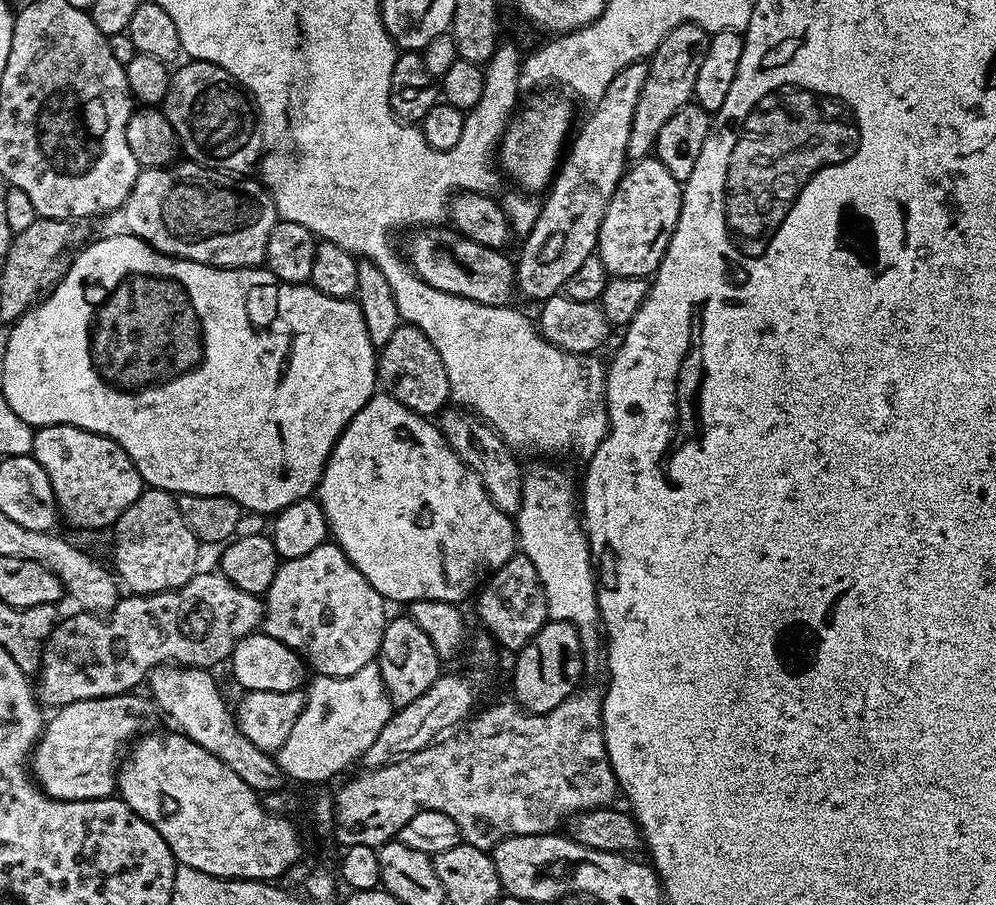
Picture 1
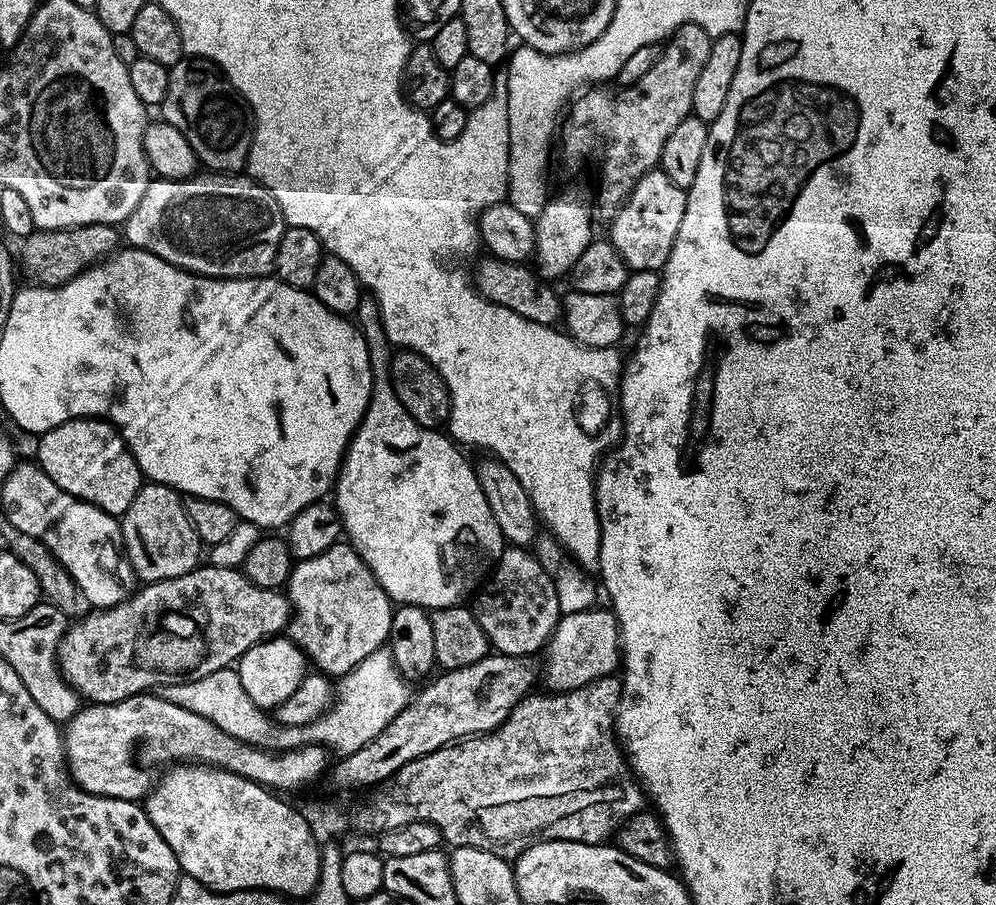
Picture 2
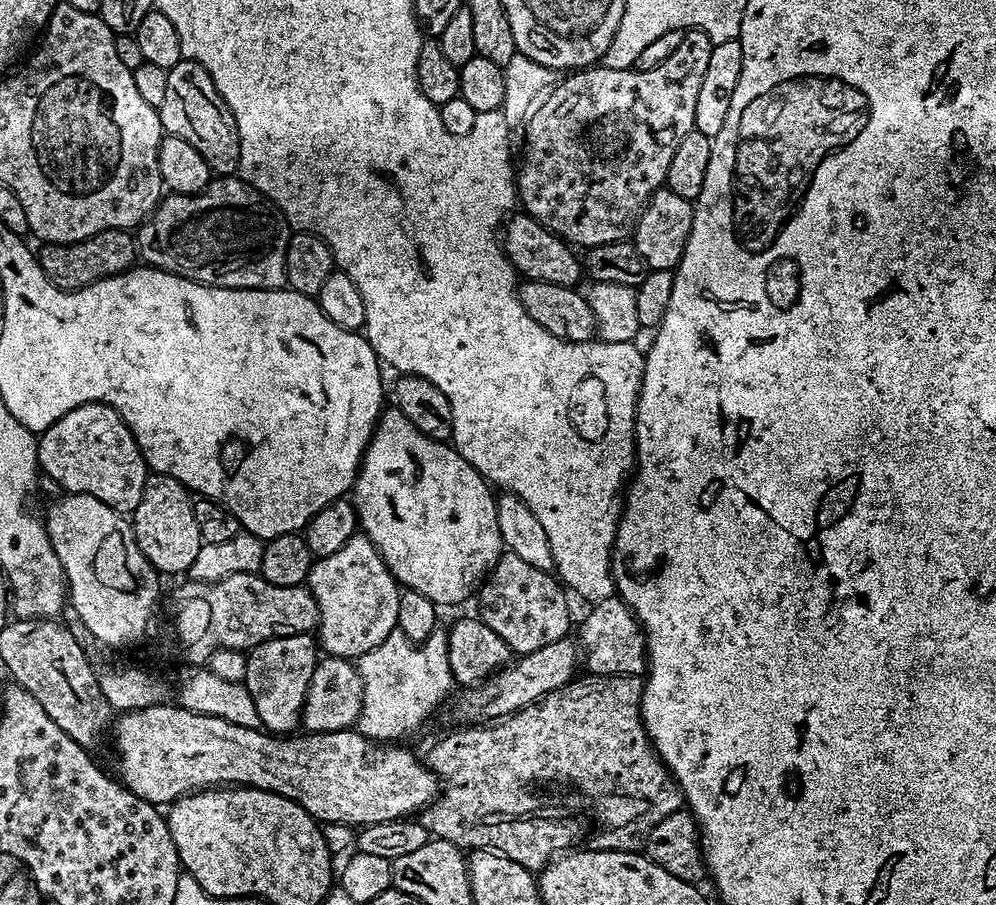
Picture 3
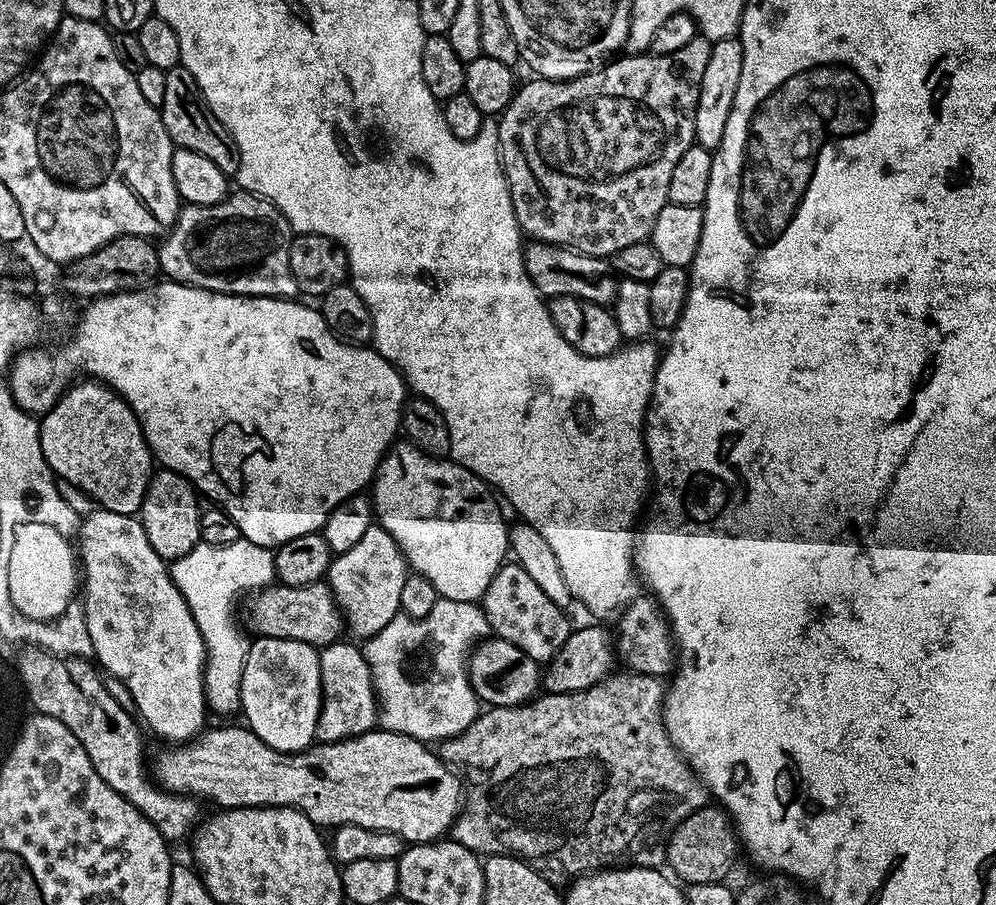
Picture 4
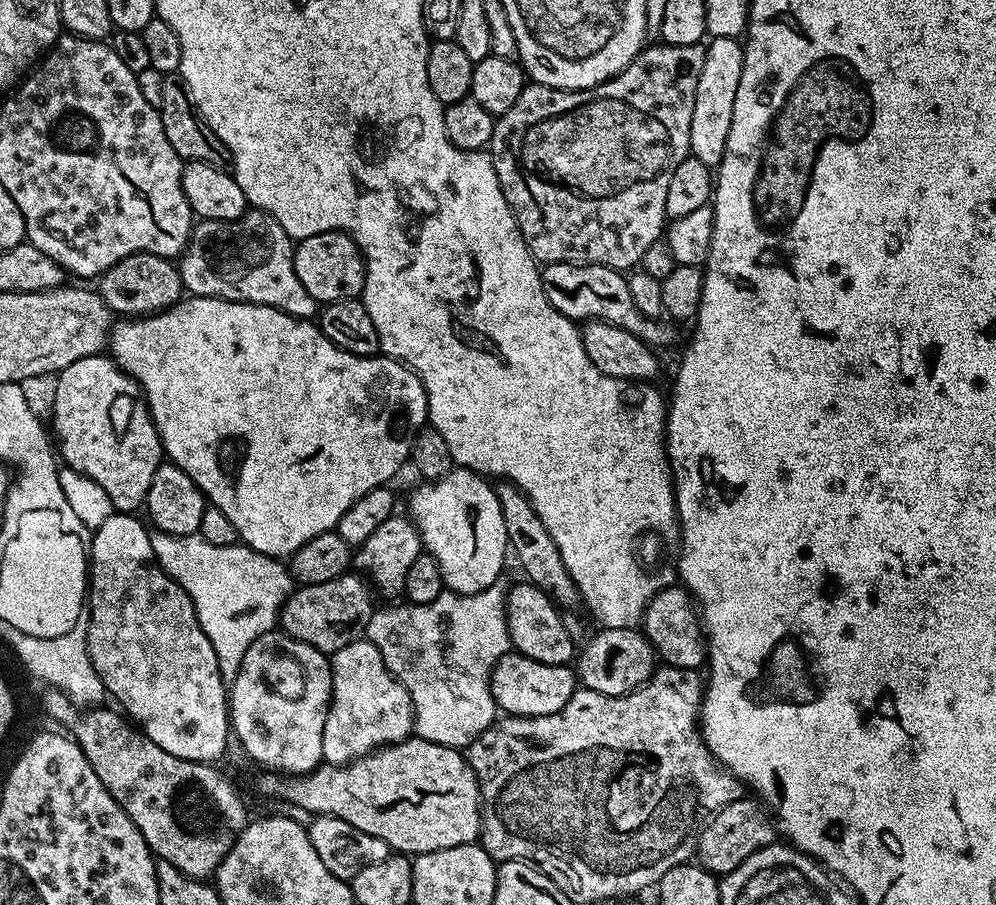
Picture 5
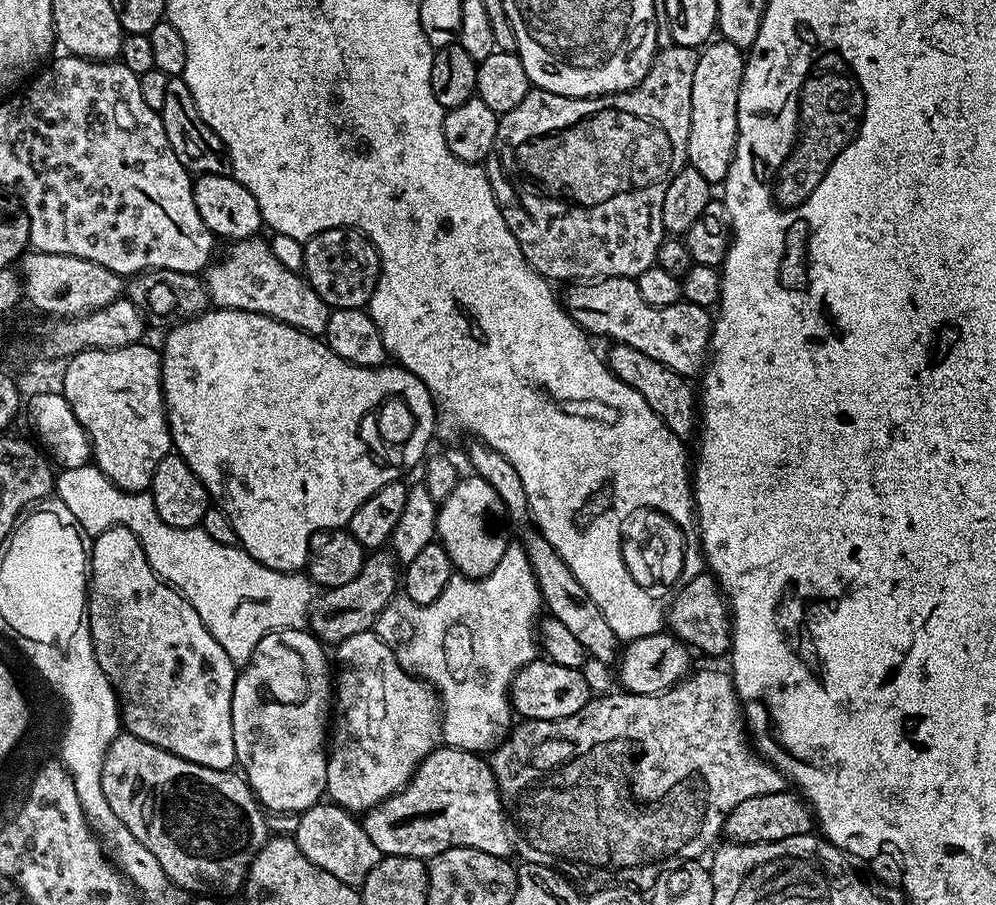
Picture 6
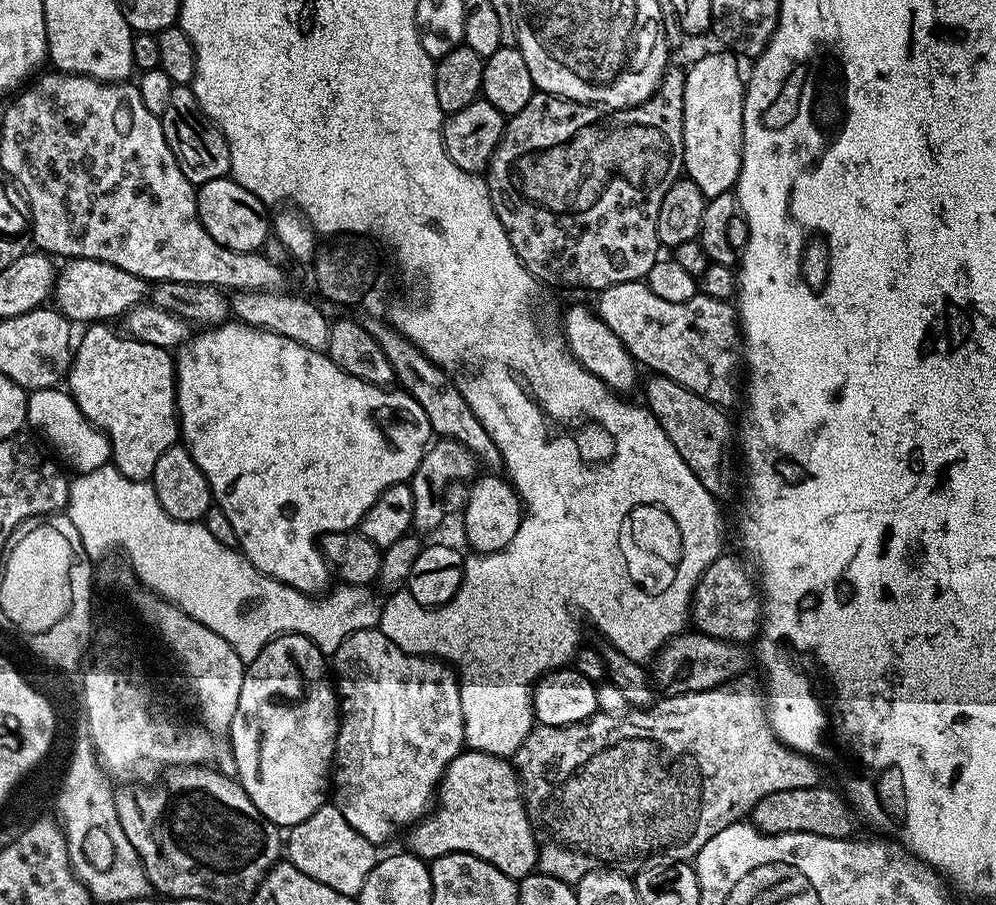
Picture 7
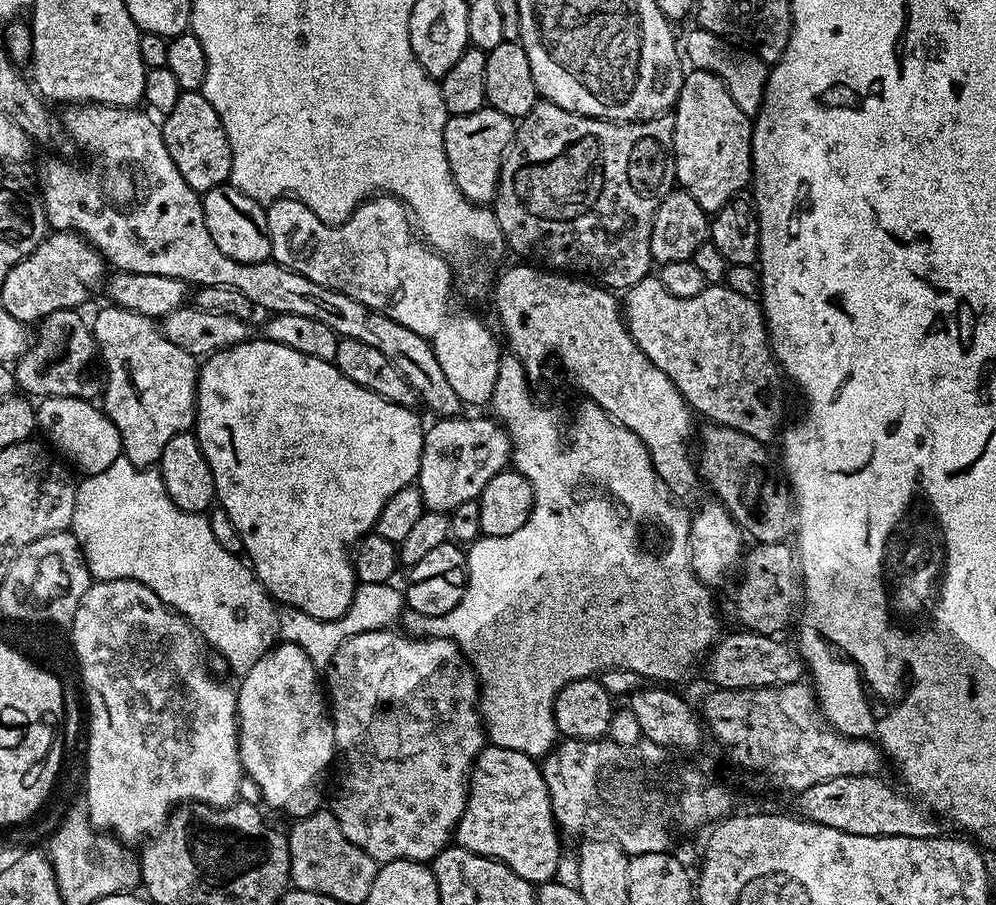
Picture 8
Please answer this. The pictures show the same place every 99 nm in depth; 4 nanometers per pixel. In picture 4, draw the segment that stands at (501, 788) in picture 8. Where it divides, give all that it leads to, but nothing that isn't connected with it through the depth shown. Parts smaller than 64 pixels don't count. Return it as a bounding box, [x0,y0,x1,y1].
[154,726,462,844]

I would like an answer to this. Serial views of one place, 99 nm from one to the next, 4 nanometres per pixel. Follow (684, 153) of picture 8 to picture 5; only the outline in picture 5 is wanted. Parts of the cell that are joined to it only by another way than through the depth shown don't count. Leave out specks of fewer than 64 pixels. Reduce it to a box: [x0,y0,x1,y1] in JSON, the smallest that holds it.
[690,36,744,169]

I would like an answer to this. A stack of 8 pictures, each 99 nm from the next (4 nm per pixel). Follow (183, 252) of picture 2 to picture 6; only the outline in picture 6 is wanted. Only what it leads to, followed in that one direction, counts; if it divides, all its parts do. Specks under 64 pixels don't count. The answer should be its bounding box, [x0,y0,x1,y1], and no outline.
[202,235,330,338]

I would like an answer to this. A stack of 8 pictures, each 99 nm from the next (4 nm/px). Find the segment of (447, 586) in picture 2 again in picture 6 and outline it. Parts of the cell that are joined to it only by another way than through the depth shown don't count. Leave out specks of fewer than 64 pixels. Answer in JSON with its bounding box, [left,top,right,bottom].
[436,474,510,577]

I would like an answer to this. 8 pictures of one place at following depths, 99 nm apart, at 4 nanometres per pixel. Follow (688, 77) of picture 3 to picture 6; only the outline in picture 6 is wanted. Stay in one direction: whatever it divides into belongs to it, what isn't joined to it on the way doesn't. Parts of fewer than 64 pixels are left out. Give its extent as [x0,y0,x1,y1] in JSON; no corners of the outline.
[486,44,700,282]

